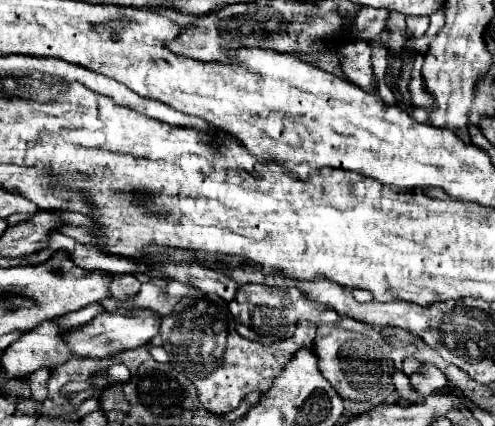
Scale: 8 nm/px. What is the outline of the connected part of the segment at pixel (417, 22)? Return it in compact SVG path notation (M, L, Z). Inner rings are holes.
M407 16L406 34L409 38L419 38L425 34L429 23L430 19L428 16Z

